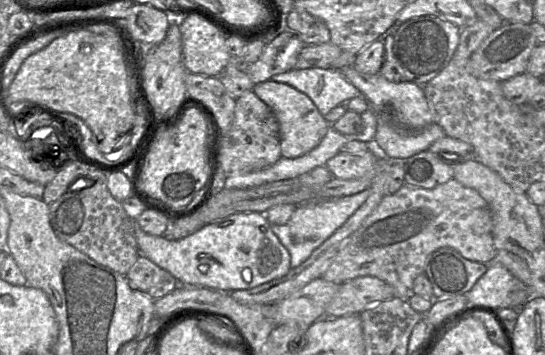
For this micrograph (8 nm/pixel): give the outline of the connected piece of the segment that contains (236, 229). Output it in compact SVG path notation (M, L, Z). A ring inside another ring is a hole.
M236 213L179 240L150 235L136 221L133 221L133 228L139 254L168 271L183 286L202 286L219 291L246 290L281 278L291 269L290 253L271 230L265 214ZM245 268L252 272L249 283L242 280Z

